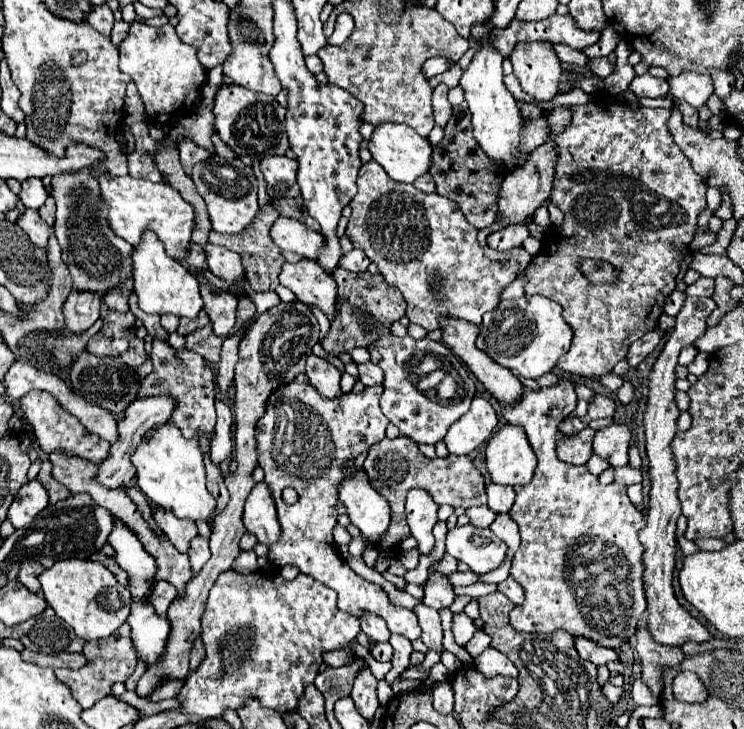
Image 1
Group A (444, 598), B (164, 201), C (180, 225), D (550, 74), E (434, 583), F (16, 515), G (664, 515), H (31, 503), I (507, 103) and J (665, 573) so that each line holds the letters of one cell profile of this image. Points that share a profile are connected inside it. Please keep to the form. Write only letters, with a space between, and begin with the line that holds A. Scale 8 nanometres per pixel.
A E
B C
D
F H
G J
I

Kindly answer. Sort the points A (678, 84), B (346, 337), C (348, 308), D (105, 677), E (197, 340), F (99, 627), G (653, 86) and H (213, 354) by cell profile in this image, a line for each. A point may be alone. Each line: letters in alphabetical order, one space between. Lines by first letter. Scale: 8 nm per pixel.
A
B C
D
E H
F
G

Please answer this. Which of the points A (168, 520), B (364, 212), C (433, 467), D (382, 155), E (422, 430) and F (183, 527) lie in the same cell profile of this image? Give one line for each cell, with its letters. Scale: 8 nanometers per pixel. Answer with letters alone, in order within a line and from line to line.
A F
B
C
D
E

